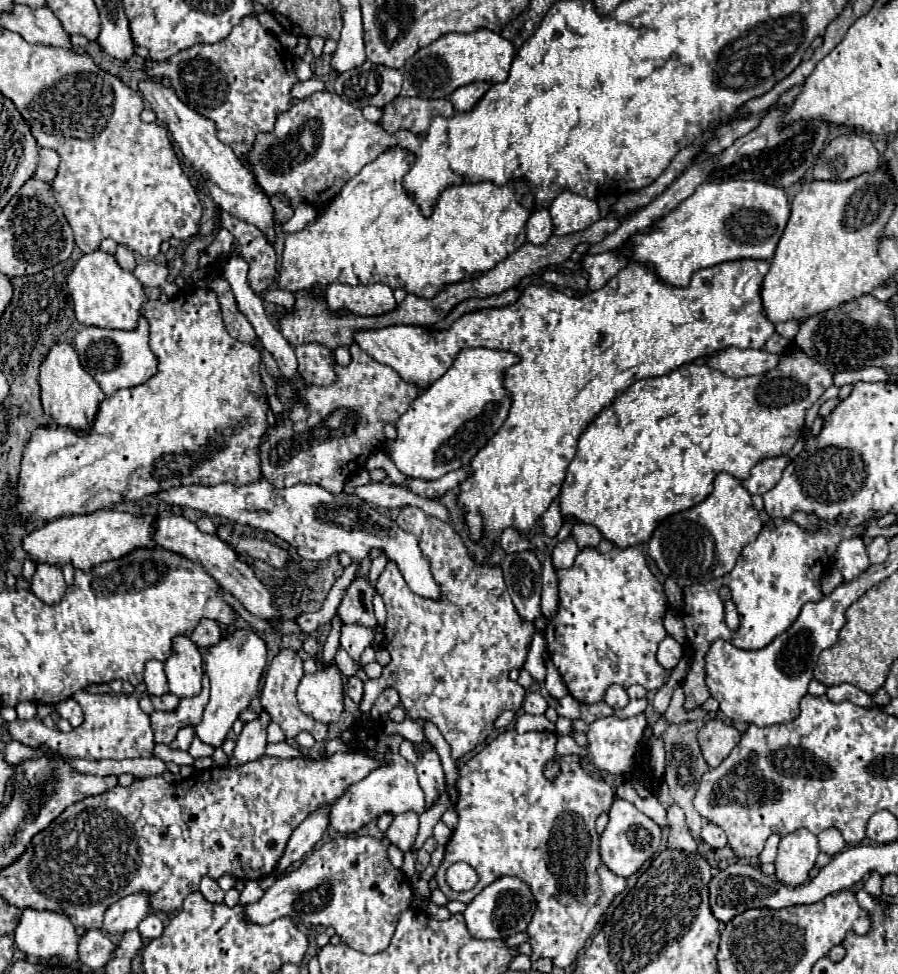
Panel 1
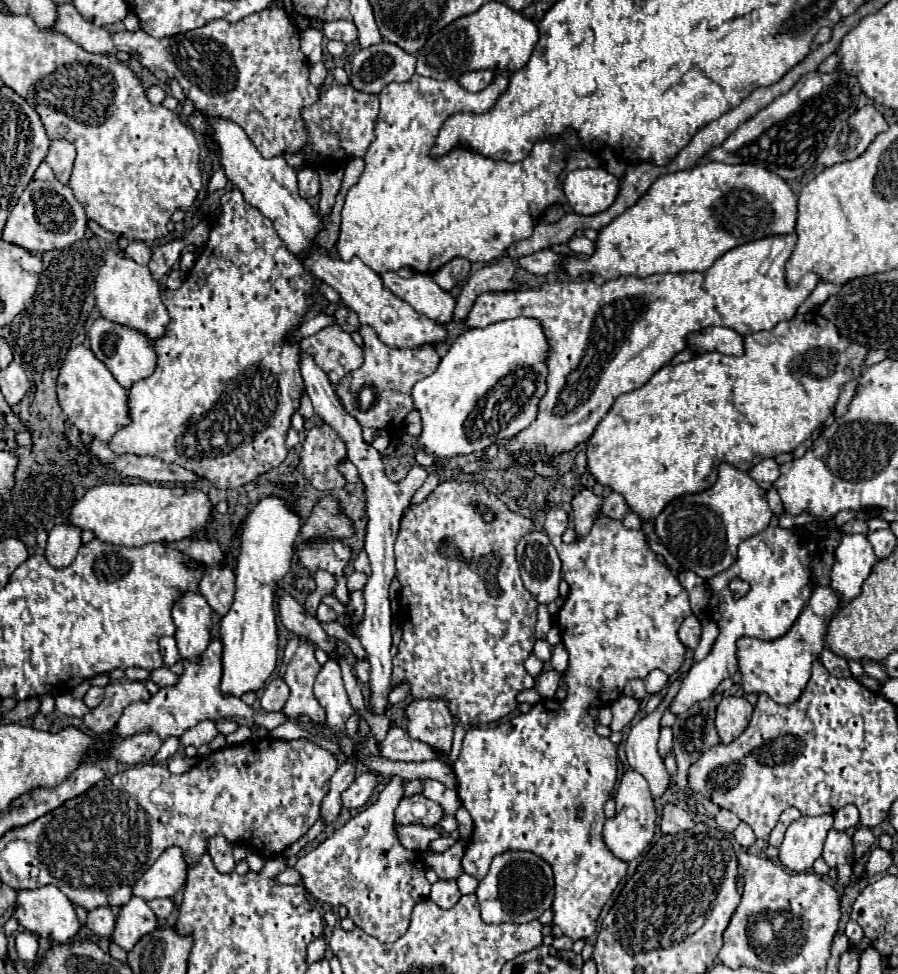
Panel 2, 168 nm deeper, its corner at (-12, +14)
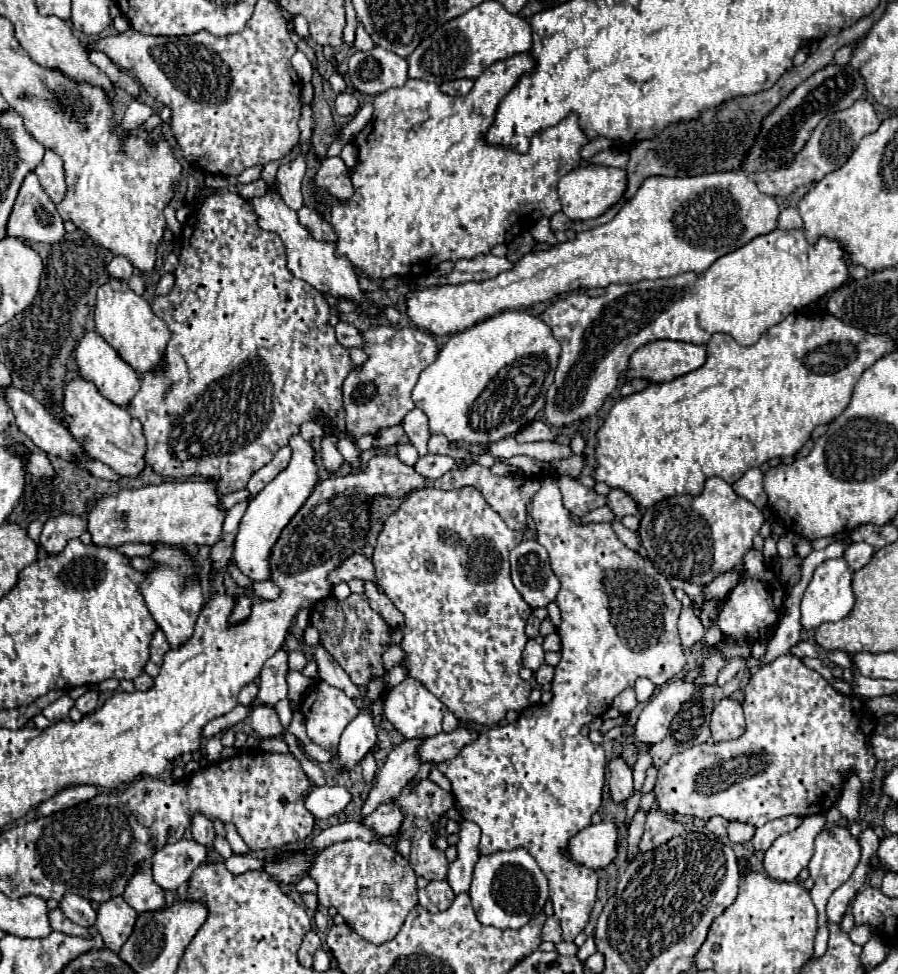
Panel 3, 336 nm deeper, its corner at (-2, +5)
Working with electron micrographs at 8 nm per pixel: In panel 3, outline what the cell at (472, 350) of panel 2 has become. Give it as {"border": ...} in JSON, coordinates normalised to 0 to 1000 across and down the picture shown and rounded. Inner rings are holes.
{"border":[[[558,319],[524,338],[500,346],[484,373],[469,381],[460,399],[460,412],[478,428],[480,445],[493,445],[500,453],[511,453],[513,457],[540,459],[573,447],[596,430],[600,420],[605,420],[609,399],[614,397],[620,379],[622,362],[625,354],[607,330],[589,323],[587,319]]]}

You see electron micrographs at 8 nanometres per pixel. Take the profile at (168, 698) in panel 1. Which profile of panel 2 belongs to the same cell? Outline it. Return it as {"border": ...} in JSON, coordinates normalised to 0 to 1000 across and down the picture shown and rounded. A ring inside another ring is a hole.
{"border":[[[175,686],[168,690],[168,698],[177,704],[177,706],[186,706],[186,704],[195,704],[199,700],[199,694],[193,692],[188,686]]]}

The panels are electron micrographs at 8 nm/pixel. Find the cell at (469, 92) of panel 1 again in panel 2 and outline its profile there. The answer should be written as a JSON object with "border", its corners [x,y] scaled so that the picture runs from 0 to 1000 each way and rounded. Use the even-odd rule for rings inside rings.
{"border":[[[531,72],[531,74],[520,74],[511,80],[511,86],[522,92],[522,94],[533,94],[538,90],[542,90],[547,84],[551,82],[551,74],[549,72]]]}

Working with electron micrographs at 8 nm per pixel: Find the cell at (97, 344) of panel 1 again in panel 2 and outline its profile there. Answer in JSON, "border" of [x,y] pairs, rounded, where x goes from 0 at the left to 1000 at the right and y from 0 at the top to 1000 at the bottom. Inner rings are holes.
{"border":[[[108,326],[97,343],[99,343],[99,351],[101,351],[99,355],[101,355],[104,363],[124,380],[128,390],[139,400],[144,400],[153,390],[159,390],[170,384],[170,380],[175,376],[175,363],[170,359],[168,349],[159,341],[137,335],[137,333],[128,333],[119,326]]]}

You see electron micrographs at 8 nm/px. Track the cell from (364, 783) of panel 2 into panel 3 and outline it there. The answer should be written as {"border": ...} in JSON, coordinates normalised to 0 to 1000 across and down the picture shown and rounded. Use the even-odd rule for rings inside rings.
{"border":[[[346,806],[346,812],[337,818],[342,833],[351,841],[364,841],[378,833],[384,831],[384,826],[391,822],[391,814],[384,808],[375,806]]]}

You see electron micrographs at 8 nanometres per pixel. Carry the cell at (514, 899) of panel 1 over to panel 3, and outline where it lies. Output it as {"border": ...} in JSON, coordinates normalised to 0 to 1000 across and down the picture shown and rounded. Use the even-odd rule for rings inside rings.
{"border":[[[585,872],[571,874],[551,874],[547,878],[536,878],[524,905],[524,927],[538,950],[549,950],[556,954],[578,954],[591,941],[605,935],[607,925],[611,923],[609,900],[600,892],[598,884]]]}

